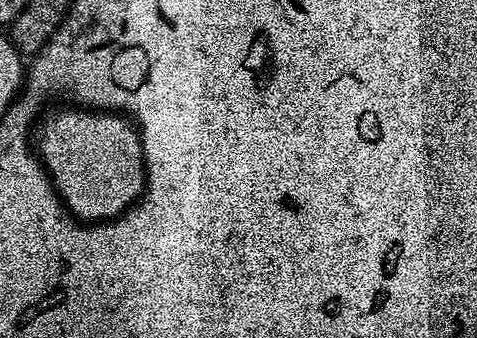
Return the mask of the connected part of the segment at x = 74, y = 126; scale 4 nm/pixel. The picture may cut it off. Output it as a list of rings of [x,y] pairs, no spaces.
[[[70,105],[64,111],[55,111],[39,127],[37,155],[44,171],[51,178],[63,206],[76,220],[97,223],[116,219],[127,208],[139,202],[145,191],[147,173],[143,170],[143,143],[139,139],[139,128],[130,118],[119,113],[108,113],[102,109],[80,109]]]

